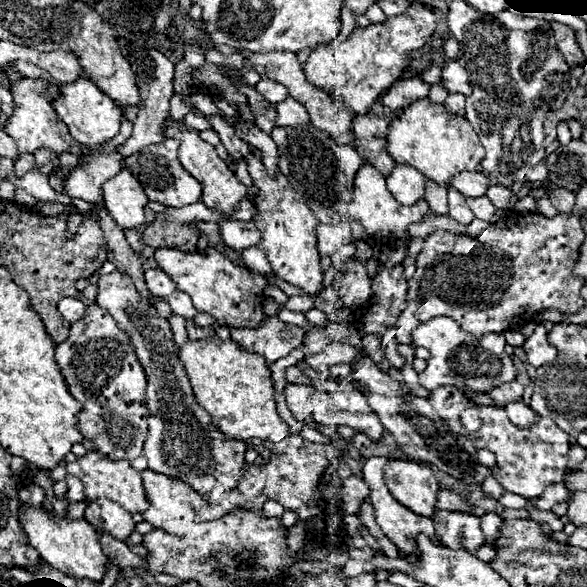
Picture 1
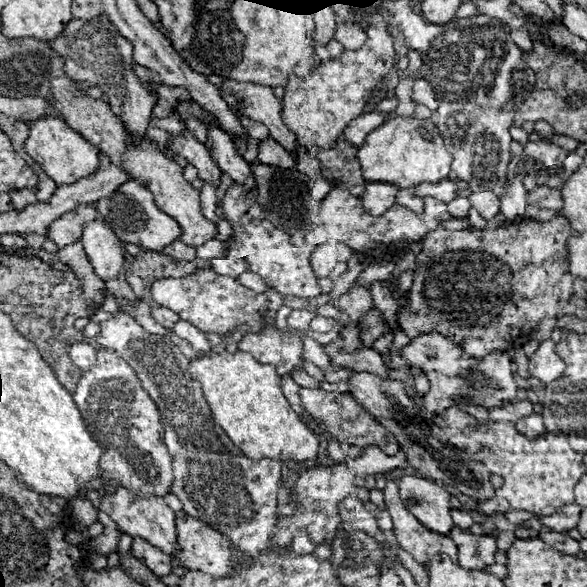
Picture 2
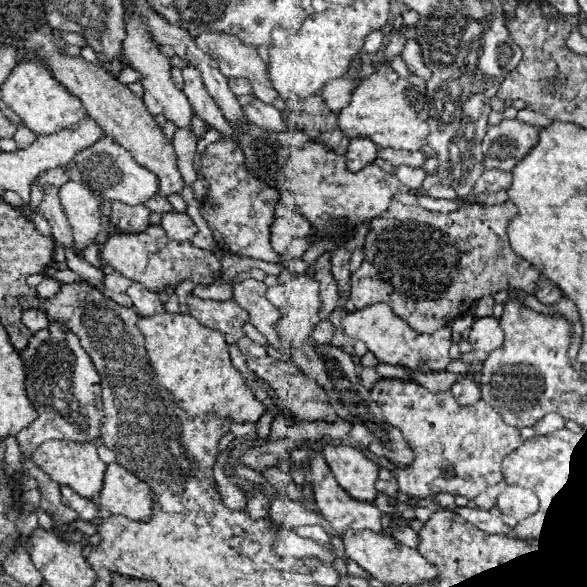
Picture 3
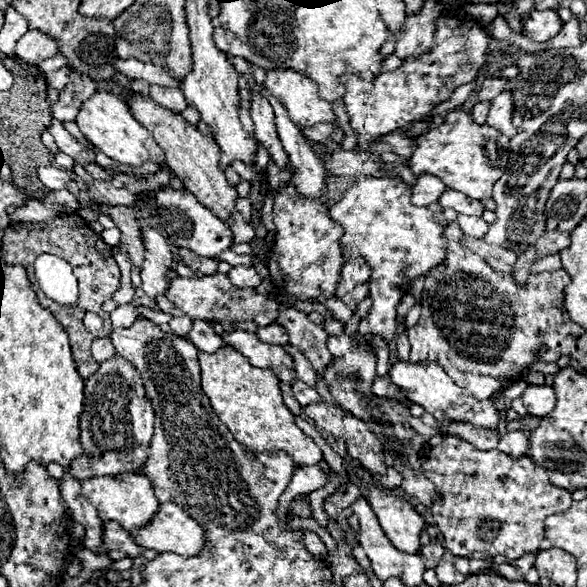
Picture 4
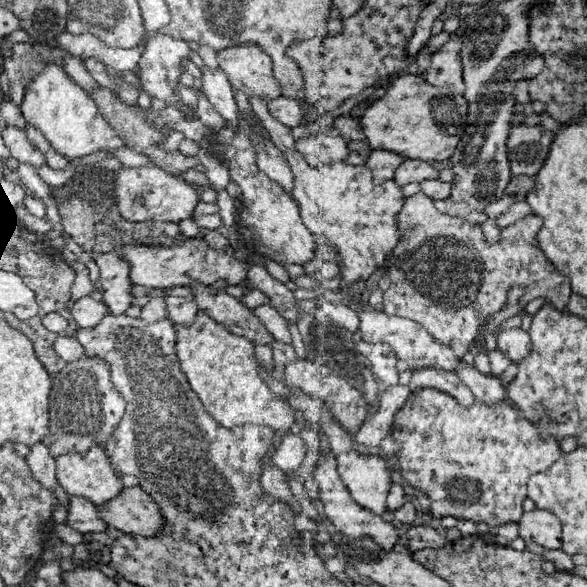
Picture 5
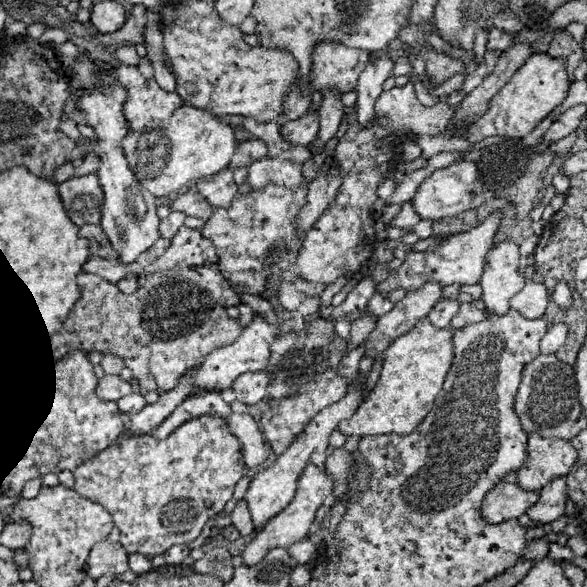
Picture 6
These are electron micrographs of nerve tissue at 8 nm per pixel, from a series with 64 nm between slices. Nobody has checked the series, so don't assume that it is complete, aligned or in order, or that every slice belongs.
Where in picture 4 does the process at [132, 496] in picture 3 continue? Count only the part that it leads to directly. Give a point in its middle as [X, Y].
[173, 531]

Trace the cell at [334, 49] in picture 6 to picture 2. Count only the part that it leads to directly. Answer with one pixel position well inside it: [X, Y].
[262, 105]

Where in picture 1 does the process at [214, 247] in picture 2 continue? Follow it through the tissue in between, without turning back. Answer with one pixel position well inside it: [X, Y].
[247, 210]

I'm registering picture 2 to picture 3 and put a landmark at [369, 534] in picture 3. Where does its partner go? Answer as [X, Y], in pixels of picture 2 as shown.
[445, 558]

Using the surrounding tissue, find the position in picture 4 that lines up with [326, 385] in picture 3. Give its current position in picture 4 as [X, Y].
[379, 442]

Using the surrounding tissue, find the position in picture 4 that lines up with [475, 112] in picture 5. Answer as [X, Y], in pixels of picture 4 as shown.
[523, 156]

